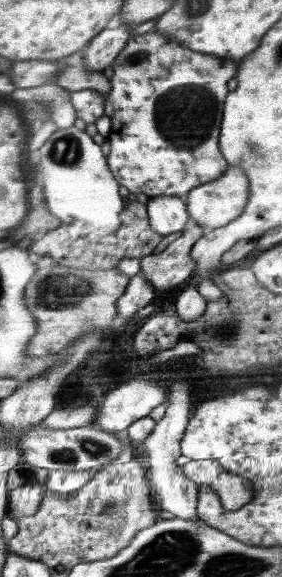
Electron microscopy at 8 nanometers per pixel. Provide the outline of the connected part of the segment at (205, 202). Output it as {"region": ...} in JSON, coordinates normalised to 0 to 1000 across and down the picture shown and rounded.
{"region":[[[812,288],[773,312],[713,319],[663,333],[652,340],[660,367],[674,378],[688,378],[695,390],[709,390],[727,399],[791,393],[858,373],[879,352],[887,321],[858,291]]]}

